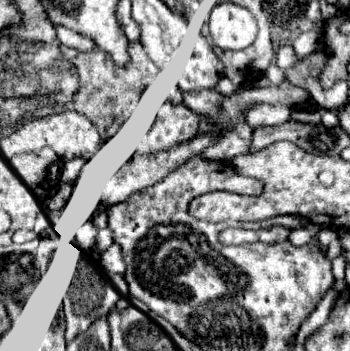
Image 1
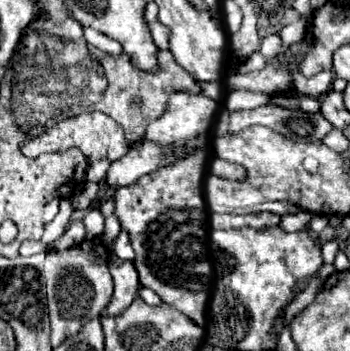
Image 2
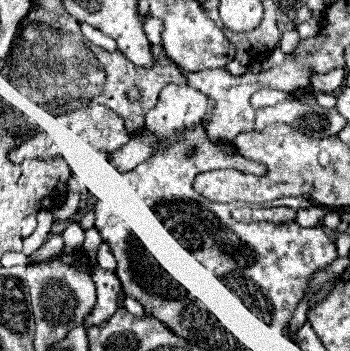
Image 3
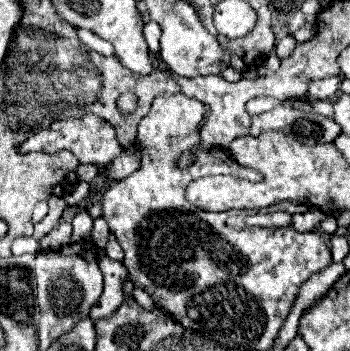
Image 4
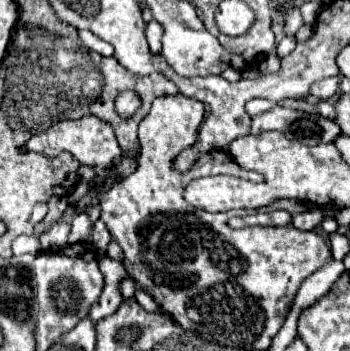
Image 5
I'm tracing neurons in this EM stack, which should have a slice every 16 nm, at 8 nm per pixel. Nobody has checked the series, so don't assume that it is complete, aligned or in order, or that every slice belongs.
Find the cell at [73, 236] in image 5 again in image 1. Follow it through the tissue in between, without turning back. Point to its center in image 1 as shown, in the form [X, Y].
[85, 234]

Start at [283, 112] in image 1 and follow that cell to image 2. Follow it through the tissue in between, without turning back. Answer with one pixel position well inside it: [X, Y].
[242, 100]

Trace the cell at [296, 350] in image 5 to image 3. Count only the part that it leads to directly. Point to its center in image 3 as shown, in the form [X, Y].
[306, 341]

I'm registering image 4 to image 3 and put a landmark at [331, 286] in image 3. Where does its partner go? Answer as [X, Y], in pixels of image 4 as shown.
[324, 295]

